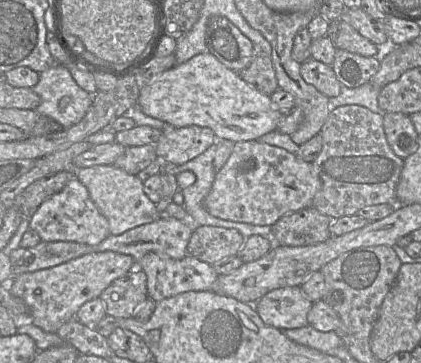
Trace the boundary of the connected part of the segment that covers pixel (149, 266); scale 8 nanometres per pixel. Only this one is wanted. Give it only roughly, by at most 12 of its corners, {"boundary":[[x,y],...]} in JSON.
{"boundary":[[150,252],[137,267],[156,303],[211,291],[212,265],[188,254]]}

